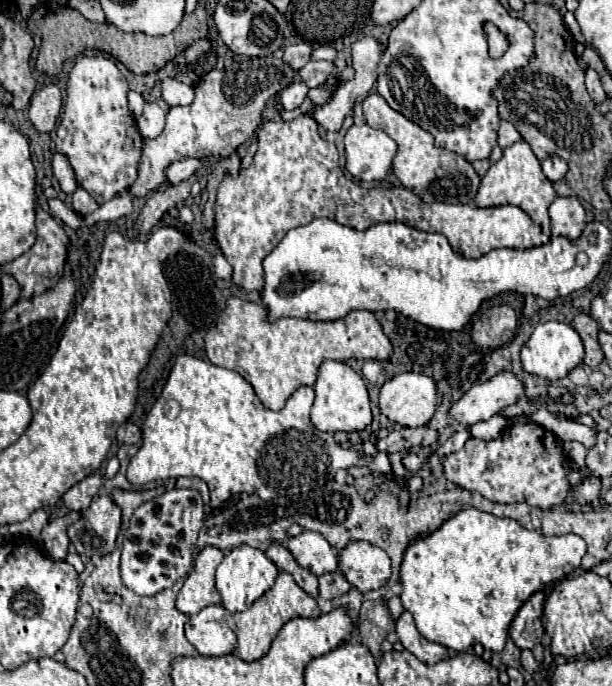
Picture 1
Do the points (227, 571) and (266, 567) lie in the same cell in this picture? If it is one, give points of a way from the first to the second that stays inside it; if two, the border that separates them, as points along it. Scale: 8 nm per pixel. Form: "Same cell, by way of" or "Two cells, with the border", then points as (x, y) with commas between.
Same cell, by way of (226, 576), (249, 579), (254, 569)

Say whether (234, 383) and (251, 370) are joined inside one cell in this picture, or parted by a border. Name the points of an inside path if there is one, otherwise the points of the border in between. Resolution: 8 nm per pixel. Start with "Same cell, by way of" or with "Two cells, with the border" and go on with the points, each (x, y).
Two cells, with the border (205, 357), (213, 365), (237, 371), (241, 377), (247, 379), (253, 386), (261, 403), (267, 409)

